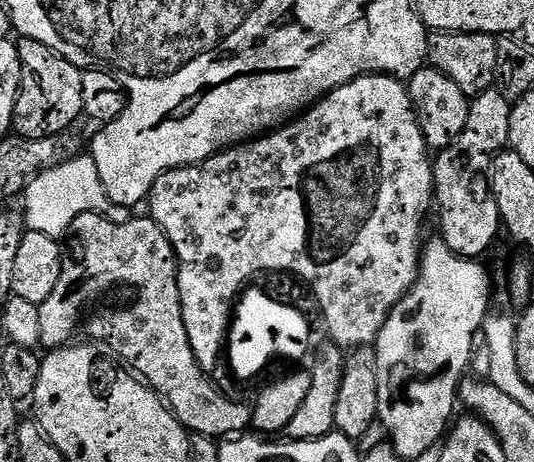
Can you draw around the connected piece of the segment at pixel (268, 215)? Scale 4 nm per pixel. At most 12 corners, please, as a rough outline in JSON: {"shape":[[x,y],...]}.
{"shape":[[364,74],[159,175],[209,376],[251,271],[304,277],[336,347],[419,279],[433,158]]}

